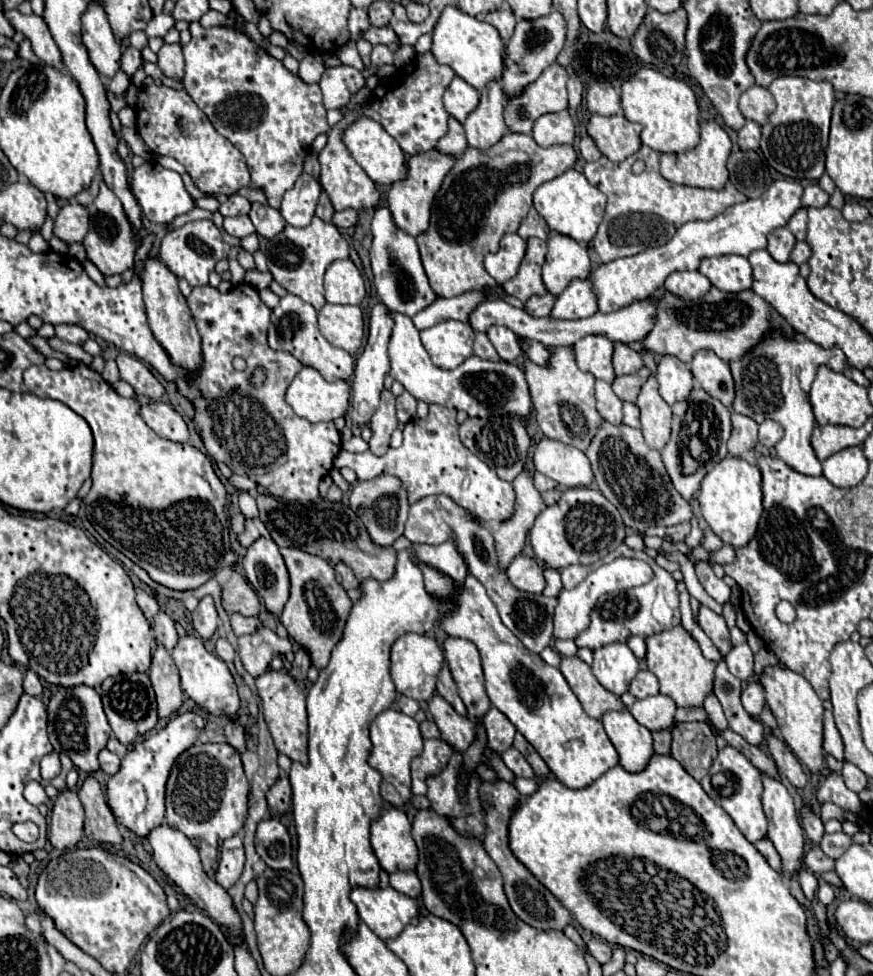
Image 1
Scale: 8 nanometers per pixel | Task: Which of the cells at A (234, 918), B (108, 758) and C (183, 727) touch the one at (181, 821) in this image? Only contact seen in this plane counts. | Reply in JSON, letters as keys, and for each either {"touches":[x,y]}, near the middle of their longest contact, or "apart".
{"A":{"touches":[193,846]},"B":"apart","C":{"touches":[167,779]}}

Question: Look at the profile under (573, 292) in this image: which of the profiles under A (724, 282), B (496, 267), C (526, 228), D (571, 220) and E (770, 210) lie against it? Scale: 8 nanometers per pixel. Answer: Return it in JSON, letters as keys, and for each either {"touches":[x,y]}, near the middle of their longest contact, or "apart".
{"A":"apart","B":"apart","C":"apart","D":"apart","E":{"touches":[594,293]}}

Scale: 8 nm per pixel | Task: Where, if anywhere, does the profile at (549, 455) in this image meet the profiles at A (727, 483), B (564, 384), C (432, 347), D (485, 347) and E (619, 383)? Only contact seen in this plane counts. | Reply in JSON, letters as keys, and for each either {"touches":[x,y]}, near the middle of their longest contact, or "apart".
{"A":"apart","B":{"touches":[565,442]},"C":"apart","D":"apart","E":"apart"}

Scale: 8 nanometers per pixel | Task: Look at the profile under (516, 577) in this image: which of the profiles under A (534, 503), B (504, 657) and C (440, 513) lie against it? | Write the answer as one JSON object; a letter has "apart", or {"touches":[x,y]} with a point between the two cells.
{"A":{"touches":[512,560]},"B":"apart","C":{"touches":[519,588]}}

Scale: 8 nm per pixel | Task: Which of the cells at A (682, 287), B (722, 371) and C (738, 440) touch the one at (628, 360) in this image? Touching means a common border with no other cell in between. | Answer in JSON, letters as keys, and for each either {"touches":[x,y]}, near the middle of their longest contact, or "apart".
{"A":"apart","B":"apart","C":"apart"}

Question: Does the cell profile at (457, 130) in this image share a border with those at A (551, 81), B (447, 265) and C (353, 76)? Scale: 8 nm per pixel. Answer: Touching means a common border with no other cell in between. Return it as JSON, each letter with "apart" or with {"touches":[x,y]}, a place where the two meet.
{"A":"apart","B":{"touches":[463,153]},"C":"apart"}

